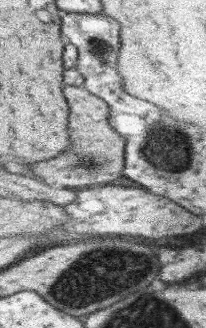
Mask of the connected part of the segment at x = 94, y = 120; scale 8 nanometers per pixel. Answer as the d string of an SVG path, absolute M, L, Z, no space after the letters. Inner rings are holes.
M64 86L62 92L70 108L70 118L68 118L70 150L60 154L58 158L32 164L32 174L44 178L44 182L49 186L72 190L93 187L96 184L108 184L120 178L123 175L122 150L125 147L125 138L109 125L109 106L101 98L94 98L92 94L88 94L88 91L80 90L80 86L78 88ZM50 172L52 172L52 182L50 182Z

